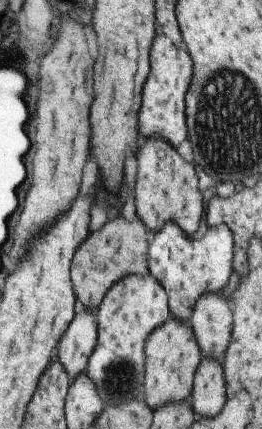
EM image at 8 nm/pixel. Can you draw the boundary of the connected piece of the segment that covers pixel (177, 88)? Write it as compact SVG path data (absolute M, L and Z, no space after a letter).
M156 31L149 51L149 72L141 87L141 104L137 113L138 131L145 139L157 138L168 142L174 149L187 137L184 93L190 85L190 57L182 45L174 47L167 37Z

